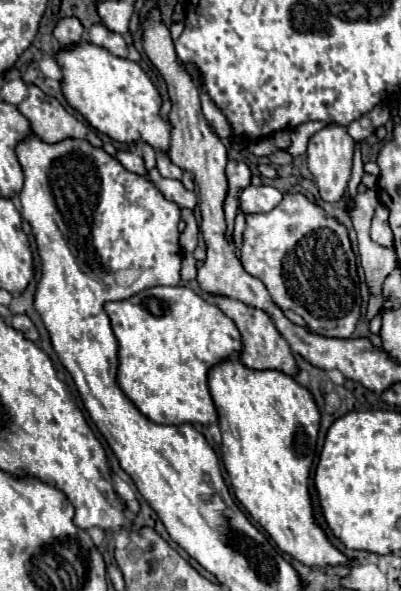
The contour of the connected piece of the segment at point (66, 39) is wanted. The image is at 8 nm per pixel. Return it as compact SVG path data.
M74 16L62 18L56 24L56 28L54 28L54 36L60 42L60 46L74 46L74 44L78 44L82 32L84 32L84 28L82 28L80 20L74 18Z

